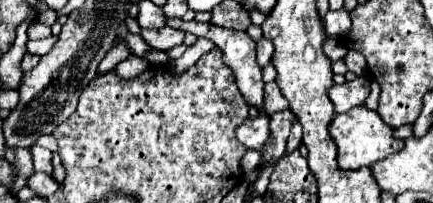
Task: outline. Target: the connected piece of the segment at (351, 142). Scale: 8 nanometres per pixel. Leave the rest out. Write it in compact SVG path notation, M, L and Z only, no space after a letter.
M357 106L345 114L337 114L329 124L329 134L337 146L337 164L341 170L359 170L363 166L371 166L373 162L383 160L403 148L403 140L393 138L393 128L383 124L379 114L367 110L365 106Z

